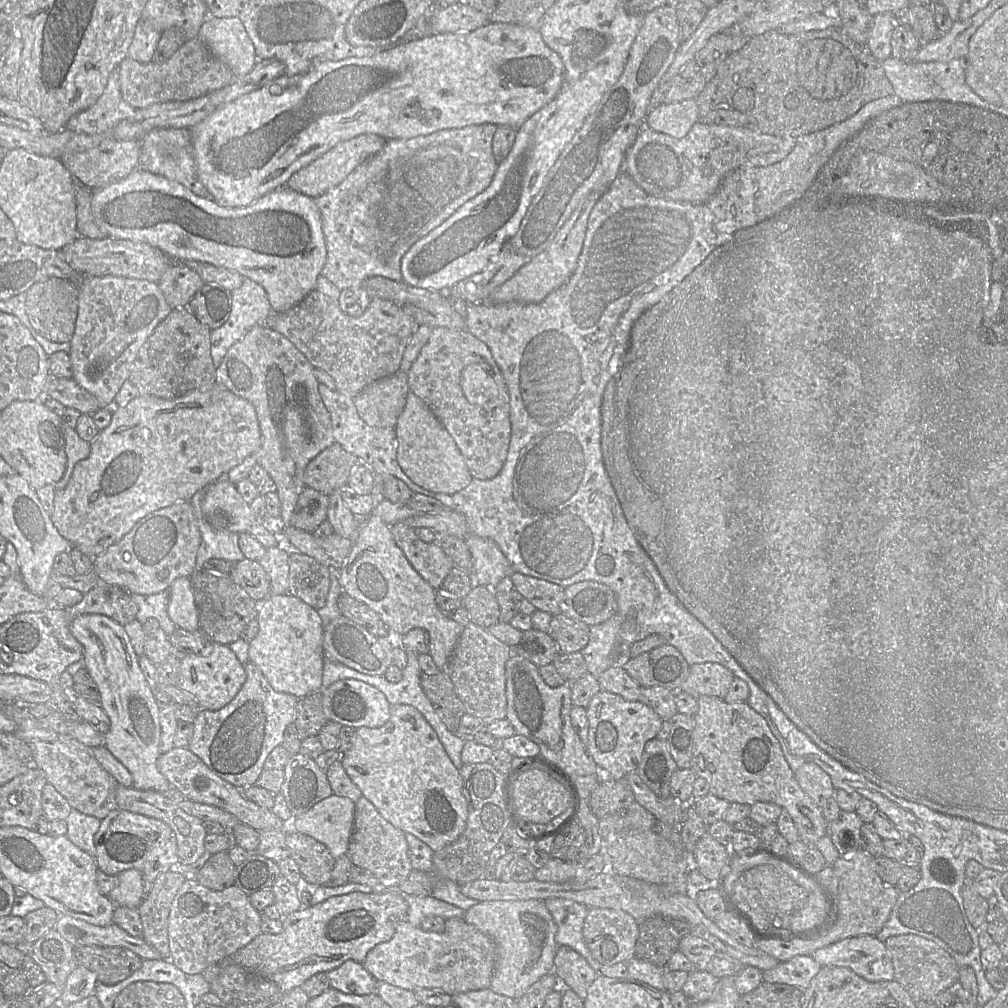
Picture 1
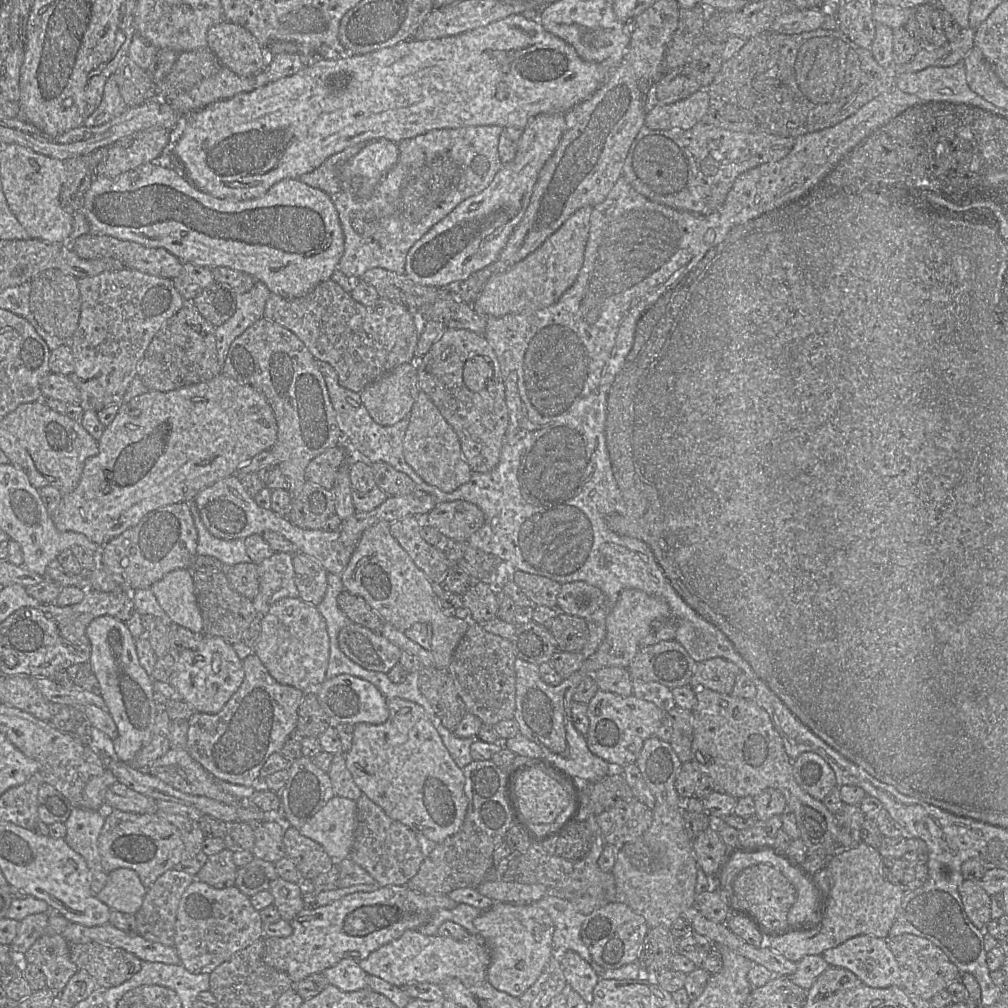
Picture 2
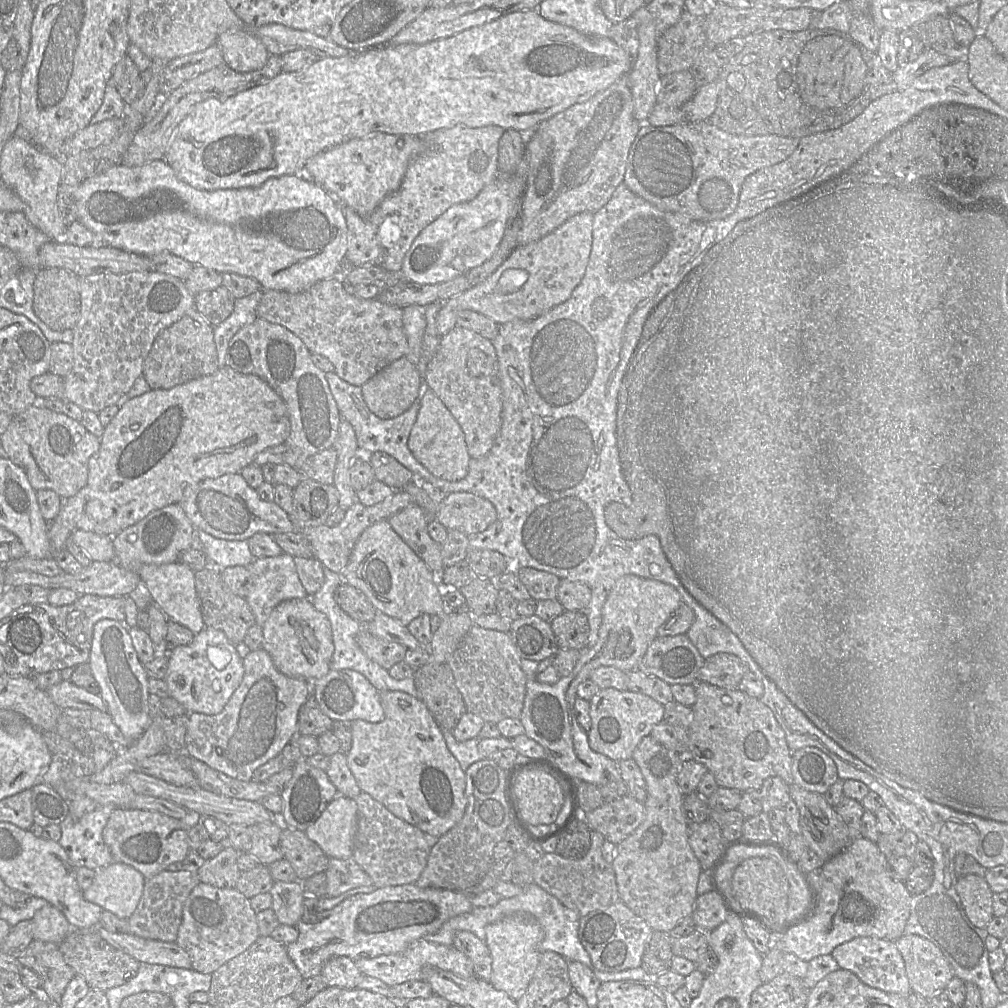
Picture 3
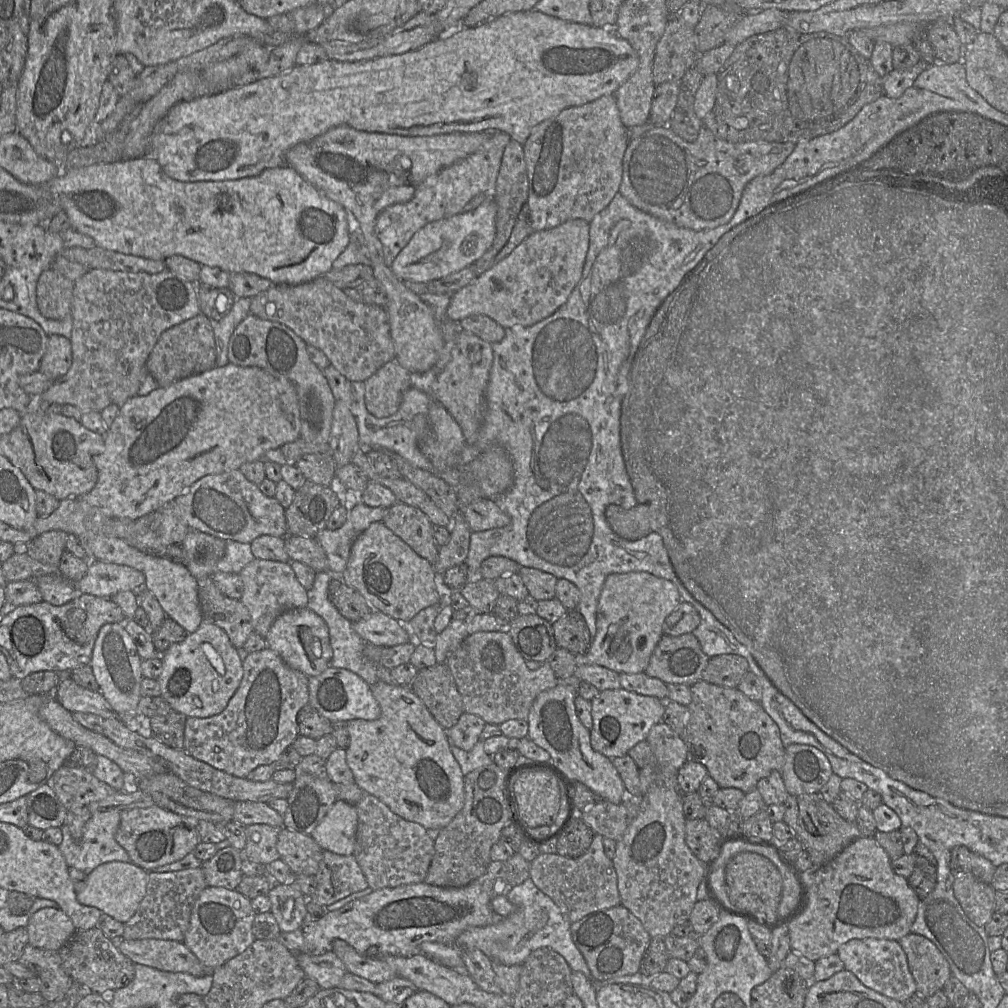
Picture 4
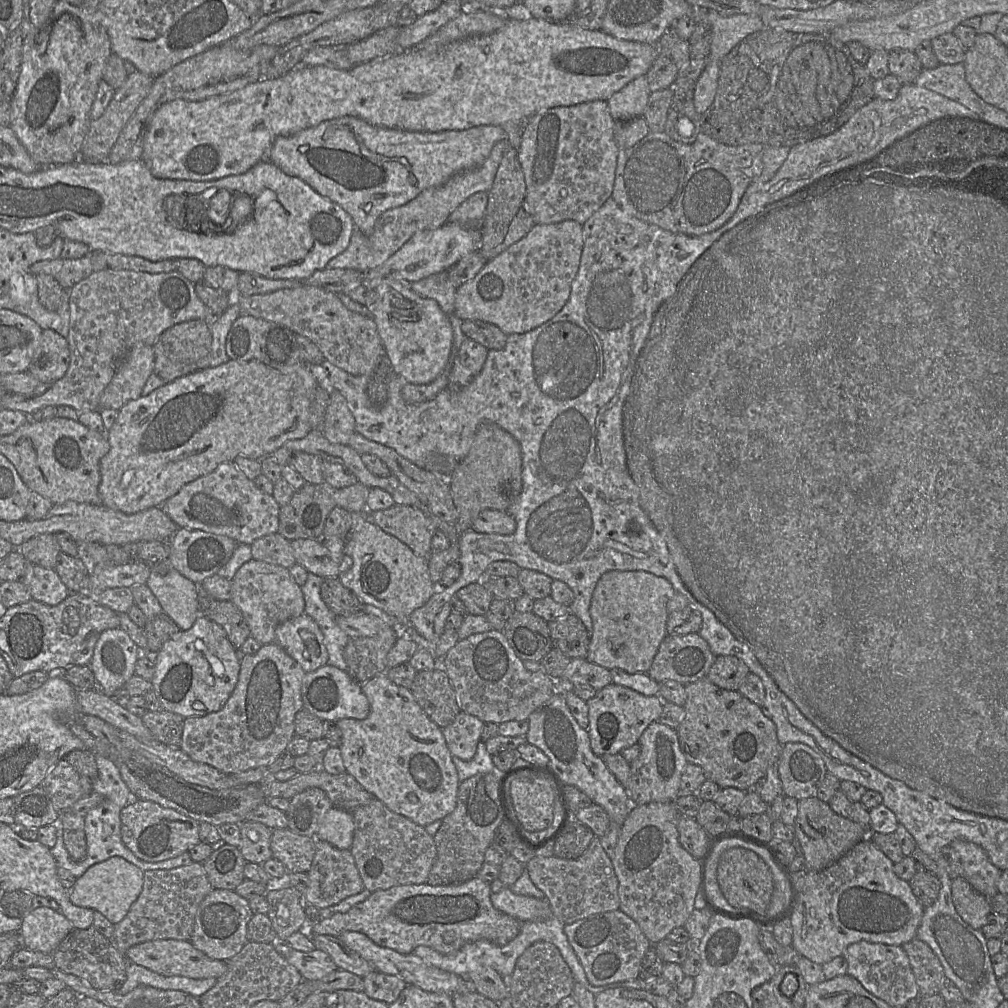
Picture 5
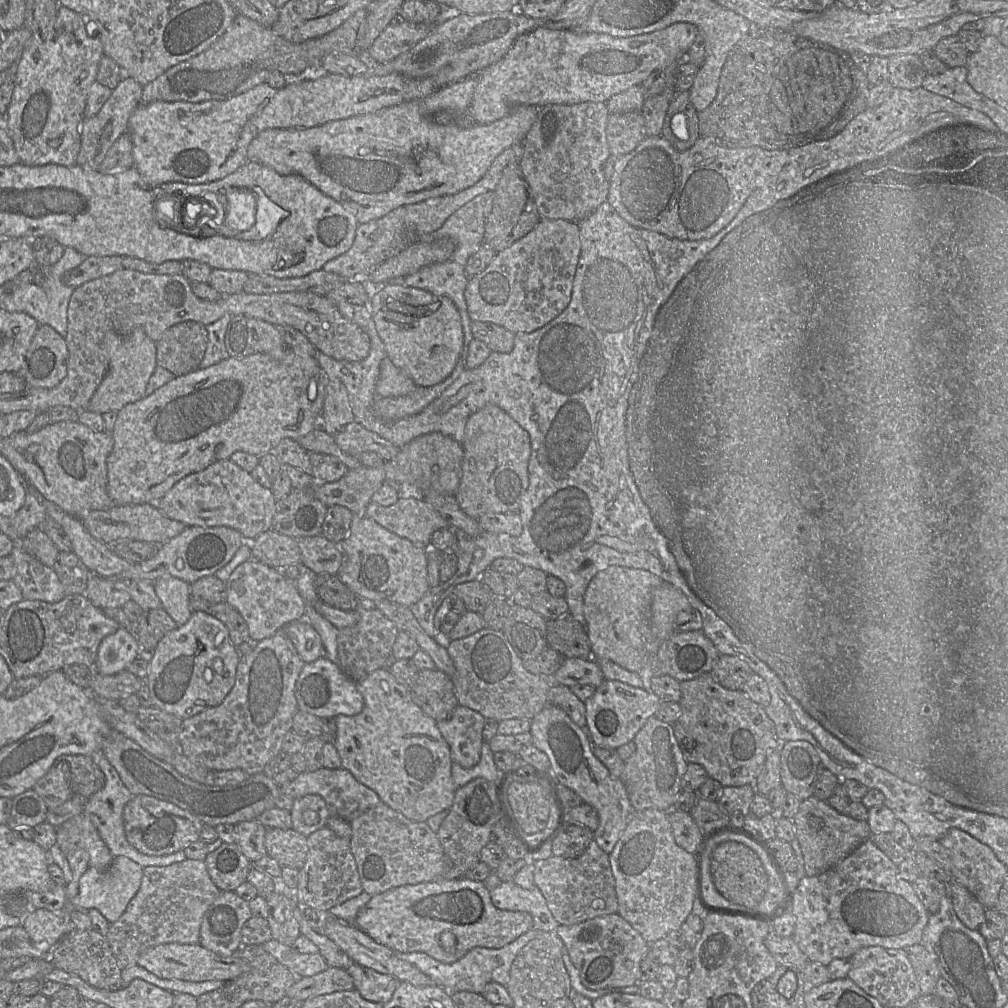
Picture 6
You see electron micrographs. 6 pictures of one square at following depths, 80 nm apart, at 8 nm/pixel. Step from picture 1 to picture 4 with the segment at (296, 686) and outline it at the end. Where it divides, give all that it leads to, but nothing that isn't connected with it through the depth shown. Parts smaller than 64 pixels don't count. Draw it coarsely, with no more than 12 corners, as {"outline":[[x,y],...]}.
{"outline":[[308,607],[282,613],[265,637],[291,668],[323,673],[329,628]]}

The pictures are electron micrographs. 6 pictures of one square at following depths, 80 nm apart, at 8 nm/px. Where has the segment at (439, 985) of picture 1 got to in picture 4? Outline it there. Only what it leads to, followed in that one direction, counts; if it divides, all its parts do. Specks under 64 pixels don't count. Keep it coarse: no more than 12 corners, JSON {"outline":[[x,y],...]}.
{"outline":[[341,939],[332,952],[347,972],[375,984],[397,977],[384,959],[361,955]]}

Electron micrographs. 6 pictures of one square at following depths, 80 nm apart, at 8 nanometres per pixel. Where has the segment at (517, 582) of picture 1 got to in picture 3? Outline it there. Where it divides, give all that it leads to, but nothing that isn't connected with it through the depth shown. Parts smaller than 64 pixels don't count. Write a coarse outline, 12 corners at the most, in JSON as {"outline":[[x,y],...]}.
{"outline":[[531,567],[515,573],[535,601],[557,599],[560,578]]}

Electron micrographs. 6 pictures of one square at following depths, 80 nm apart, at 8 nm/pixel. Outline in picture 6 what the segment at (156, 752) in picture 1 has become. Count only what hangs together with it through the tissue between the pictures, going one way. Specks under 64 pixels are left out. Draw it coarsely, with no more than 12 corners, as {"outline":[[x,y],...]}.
{"outline":[[123,628],[99,644],[94,672],[114,675],[140,653]]}

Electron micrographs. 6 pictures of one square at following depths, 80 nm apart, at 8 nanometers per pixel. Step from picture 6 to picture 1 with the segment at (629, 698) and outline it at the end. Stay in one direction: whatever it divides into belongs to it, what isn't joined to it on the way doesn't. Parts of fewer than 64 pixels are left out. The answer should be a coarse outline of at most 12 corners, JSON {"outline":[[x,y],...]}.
{"outline":[[600,689],[587,707],[587,753],[602,774],[637,771],[663,719]]}

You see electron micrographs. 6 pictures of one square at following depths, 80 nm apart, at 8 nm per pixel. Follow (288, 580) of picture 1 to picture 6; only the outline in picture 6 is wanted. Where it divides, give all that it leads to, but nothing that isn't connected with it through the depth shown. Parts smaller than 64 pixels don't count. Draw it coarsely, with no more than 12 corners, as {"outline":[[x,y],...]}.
{"outline":[[255,561],[225,583],[226,605],[259,644],[305,620],[294,583]]}

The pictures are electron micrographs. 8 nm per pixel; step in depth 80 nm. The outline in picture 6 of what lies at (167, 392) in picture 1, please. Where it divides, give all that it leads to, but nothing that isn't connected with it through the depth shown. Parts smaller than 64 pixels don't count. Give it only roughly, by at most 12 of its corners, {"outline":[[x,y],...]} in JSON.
{"outline":[[176,324],[155,341],[156,366],[175,377],[199,369],[205,326]]}

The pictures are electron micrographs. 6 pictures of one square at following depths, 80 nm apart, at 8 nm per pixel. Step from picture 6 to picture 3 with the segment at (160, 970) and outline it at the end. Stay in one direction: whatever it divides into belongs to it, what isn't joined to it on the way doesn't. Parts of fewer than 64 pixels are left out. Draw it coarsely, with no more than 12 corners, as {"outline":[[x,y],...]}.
{"outline":[[113,933],[101,937],[140,963],[191,969],[176,942]]}

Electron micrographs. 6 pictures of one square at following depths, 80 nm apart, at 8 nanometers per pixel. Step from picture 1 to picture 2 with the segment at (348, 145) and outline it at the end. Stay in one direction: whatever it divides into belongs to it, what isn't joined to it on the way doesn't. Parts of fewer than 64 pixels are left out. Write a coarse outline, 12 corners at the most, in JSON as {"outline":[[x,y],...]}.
{"outline":[[365,144],[330,156],[299,180],[329,196],[341,191],[339,168]]}

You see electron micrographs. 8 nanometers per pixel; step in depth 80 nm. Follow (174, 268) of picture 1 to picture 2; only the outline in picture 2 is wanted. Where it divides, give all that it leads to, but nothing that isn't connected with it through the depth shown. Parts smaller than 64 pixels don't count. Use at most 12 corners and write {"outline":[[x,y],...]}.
{"outline":[[186,263],[172,281],[190,303],[214,283],[212,269]]}

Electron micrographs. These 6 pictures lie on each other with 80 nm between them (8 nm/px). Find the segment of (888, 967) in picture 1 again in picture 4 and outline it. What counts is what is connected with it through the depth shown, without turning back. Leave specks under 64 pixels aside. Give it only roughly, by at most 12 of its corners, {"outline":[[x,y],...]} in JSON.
{"outline":[[851,939],[837,953],[866,987],[901,1003],[916,993],[898,941]]}

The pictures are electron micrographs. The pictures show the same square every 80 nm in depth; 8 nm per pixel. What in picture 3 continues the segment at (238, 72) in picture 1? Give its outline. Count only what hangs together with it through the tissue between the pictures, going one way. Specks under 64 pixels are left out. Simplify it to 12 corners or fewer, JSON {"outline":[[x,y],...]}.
{"outline":[[239,29],[219,35],[224,63],[236,72],[262,69],[269,52]]}

